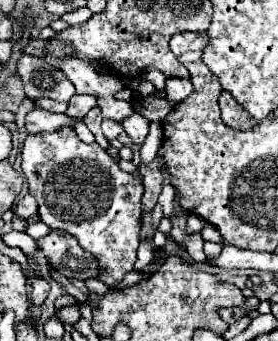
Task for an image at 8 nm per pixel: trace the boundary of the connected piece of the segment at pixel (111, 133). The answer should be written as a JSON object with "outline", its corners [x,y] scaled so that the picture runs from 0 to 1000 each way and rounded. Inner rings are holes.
{"outline":[[[371,352],[363,375],[371,375],[371,393],[385,411],[414,411],[442,387],[442,370],[428,358],[406,358],[406,352]]]}

